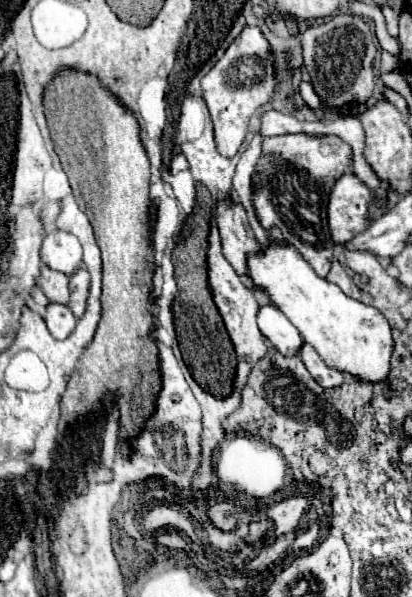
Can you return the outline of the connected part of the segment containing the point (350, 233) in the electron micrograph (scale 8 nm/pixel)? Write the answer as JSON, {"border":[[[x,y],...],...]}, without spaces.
{"border":[[[348,172],[336,180],[328,202],[328,226],[336,244],[352,240],[370,226],[370,204],[372,192],[356,174]]]}

